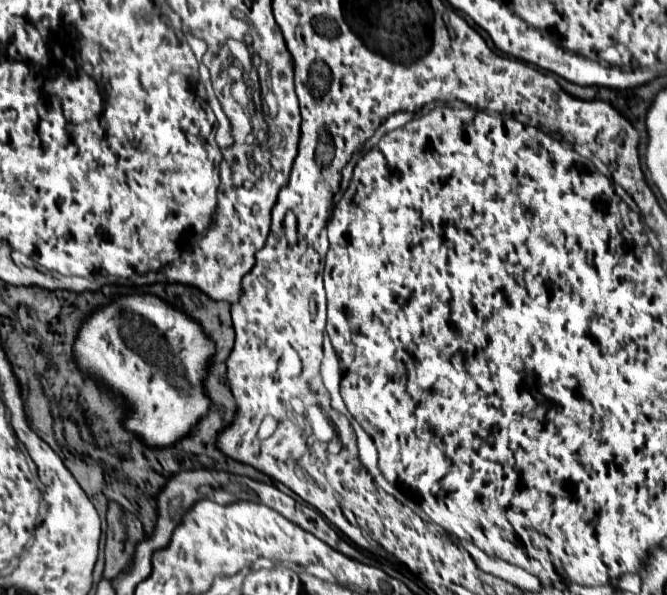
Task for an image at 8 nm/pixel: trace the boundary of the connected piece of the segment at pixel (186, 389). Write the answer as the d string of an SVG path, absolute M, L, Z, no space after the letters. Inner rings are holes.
M125 295L125 297L117 297L111 305L95 311L91 317L87 317L87 321L83 323L83 327L79 329L79 335L77 335L77 341L75 341L75 359L77 359L77 365L91 373L93 377L97 375L97 379L101 379L103 383L109 383L113 391L121 393L125 397L125 401L129 403L129 417L125 421L125 427L133 433L137 433L149 447L167 447L167 445L173 445L177 443L181 437L185 437L191 427L209 411L209 399L205 395L205 389L203 389L203 377L205 377L205 369L207 369L207 363L209 359L213 357L215 353L215 345L213 341L201 331L201 325L195 323L189 315L183 315L181 309L175 309L175 307L169 307L165 301L161 301L159 297L153 297L153 295Z

